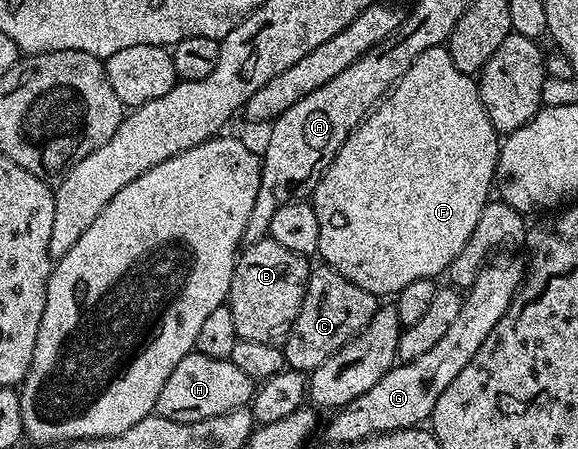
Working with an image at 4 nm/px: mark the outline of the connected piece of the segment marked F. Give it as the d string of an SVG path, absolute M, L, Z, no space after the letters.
M441 45L426 49L406 69L406 73L392 88L390 97L385 98L375 109L368 112L368 116L356 126L356 130L348 136L348 140L341 145L338 153L332 159L332 164L324 170L318 185L312 190L310 202L314 213L318 217L318 255L327 266L332 267L342 277L354 281L362 289L366 289L371 295L383 297L395 296L410 281L419 279L436 279L447 272L450 261L462 253L462 245L470 241L470 233L474 233L474 225L478 225L478 217L482 217L482 209L490 202L488 190L493 190L496 177L496 162L500 156L501 140L482 105L482 97L477 80L473 76L462 73L454 61L450 61L450 53L447 46Z

